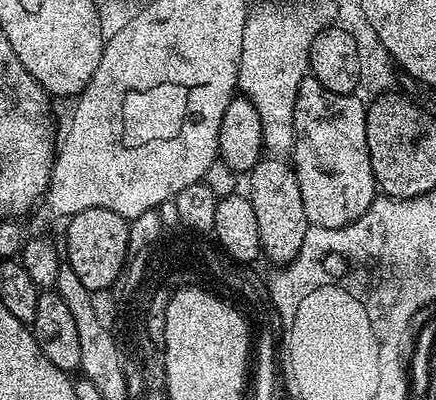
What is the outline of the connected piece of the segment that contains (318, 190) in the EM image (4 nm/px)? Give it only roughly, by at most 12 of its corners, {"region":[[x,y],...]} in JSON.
{"region":[[299,81],[293,169],[311,226],[376,199],[362,97]]}

